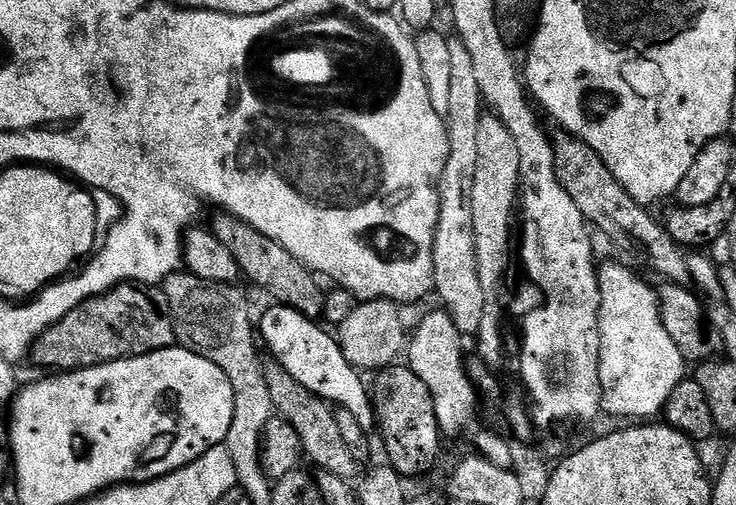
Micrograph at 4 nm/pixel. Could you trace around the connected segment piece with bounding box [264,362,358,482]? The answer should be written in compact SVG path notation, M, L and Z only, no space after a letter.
M265 363L264 377L266 378L266 390L270 390L270 402L275 415L281 416L286 422L290 422L290 426L294 426L294 430L298 430L303 455L307 459L309 456L317 464L315 467L319 471L338 474L338 478L349 482L355 481L358 463L350 454L346 443L342 442L333 405L322 397L315 396L305 386L302 386L301 382L296 382L278 363Z

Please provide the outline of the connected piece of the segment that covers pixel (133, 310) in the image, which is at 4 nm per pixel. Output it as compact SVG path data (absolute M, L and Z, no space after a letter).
M135 282L116 284L106 292L84 300L70 314L54 322L32 344L31 363L53 373L77 372L108 364L112 360L126 360L129 356L145 356L176 344L172 315L159 299L151 296Z

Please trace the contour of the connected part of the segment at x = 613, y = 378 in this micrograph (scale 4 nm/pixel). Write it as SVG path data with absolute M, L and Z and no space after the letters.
M620 264L599 269L600 279L600 394L602 408L612 416L656 418L670 393L686 379L686 361L662 326L657 293Z

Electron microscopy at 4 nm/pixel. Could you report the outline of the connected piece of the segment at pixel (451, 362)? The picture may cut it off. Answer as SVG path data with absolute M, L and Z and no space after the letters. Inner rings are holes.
M443 310L428 312L420 320L416 333L411 333L406 344L406 363L409 368L426 382L426 390L434 398L434 414L438 414L438 426L441 433L456 436L476 416L477 389L468 377L464 352L460 349L462 334L458 326ZM408 356L408 357L407 357Z

